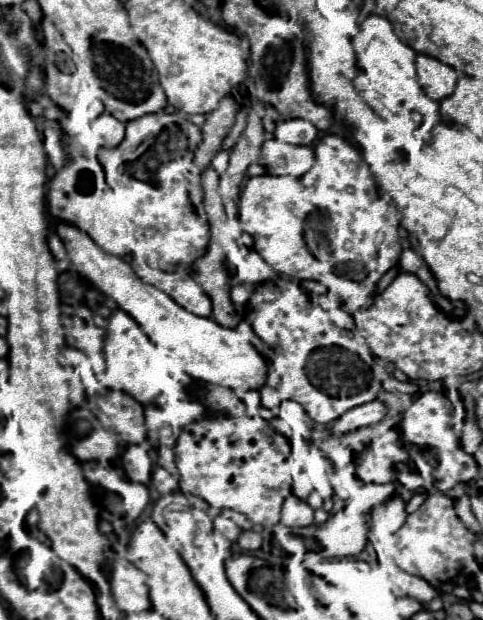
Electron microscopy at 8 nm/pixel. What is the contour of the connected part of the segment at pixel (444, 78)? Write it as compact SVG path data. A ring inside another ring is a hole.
M427 54L417 56L417 74L425 94L433 100L441 100L453 94L459 78L457 70Z

